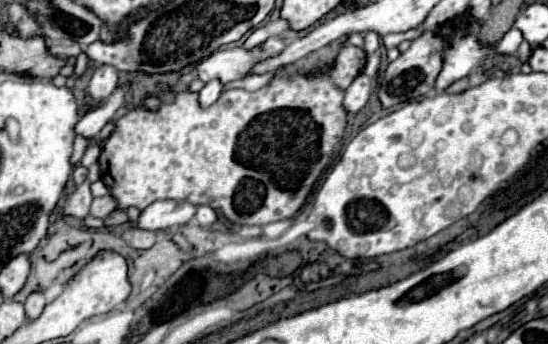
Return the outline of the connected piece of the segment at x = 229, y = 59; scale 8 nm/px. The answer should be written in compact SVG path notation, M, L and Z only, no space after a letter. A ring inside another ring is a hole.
M269 38L263 44L263 48L251 50L251 54L247 54L247 50L239 50L239 48L217 50L211 56L207 56L205 60L197 62L193 66L193 74L201 82L219 80L221 84L227 84L227 82L239 80L243 74L247 74L253 64L257 64L269 56L279 54L283 50L283 46L285 46L285 40Z

